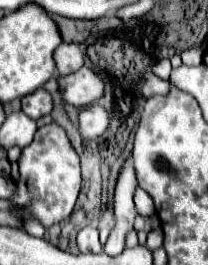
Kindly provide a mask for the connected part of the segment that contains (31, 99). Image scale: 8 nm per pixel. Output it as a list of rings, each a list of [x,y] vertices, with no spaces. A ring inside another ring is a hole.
[[[41,87],[29,95],[25,95],[21,99],[21,105],[23,105],[23,113],[29,115],[31,119],[39,119],[47,113],[51,113],[53,109],[53,101],[51,101],[51,95]]]

